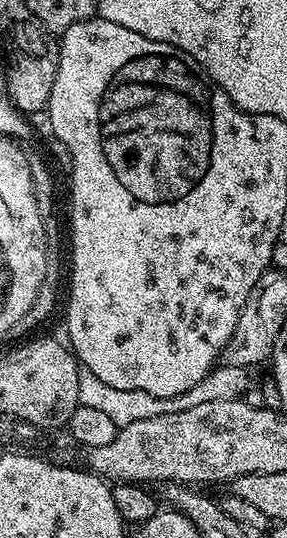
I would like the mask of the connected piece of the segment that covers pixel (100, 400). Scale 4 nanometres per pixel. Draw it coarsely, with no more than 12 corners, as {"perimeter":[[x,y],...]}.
{"perimeter":[[79,370],[81,406],[103,411],[118,427],[241,398],[242,383],[197,383],[176,398],[115,389]]}

